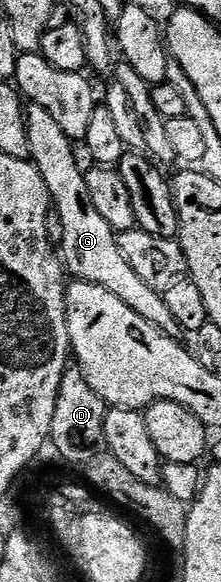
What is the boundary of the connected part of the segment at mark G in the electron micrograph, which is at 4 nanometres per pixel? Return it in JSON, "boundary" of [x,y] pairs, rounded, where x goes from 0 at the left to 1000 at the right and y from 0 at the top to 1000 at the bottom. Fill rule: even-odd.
{"boundary":[[[140,179],[118,184],[113,194],[140,256],[136,277],[176,290],[222,323],[244,361],[276,364],[276,448],[299,469],[326,479],[416,485],[511,502],[529,515],[566,515],[566,522],[584,522],[584,529],[602,529],[620,543],[656,543],[674,557],[715,560],[751,574],[805,576],[819,567],[810,552],[783,543],[783,536],[765,536],[733,505],[674,495],[674,488],[656,488],[656,481],[620,474],[602,454],[584,454],[566,440],[525,395],[475,385],[457,364],[439,364],[439,356],[421,352],[394,301],[367,296],[367,289],[348,289],[348,275],[330,275],[330,241],[294,234],[294,227],[276,227],[276,213],[258,213],[258,206],[240,206],[240,199],[204,192],[204,186]]]}

